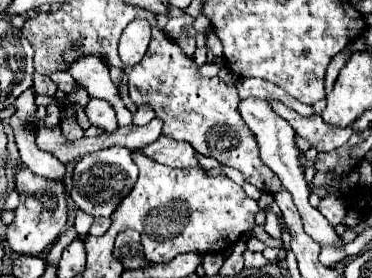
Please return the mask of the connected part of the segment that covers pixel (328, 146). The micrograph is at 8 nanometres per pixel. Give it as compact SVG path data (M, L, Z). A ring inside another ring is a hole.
M268 101L270 107L274 109L276 115L280 115L282 119L286 119L294 131L306 139L310 143L310 147L314 147L318 153L328 153L328 151L334 151L338 147L342 147L350 135L352 135L352 129L350 127L334 127L334 125L328 125L322 121L320 115L310 115L310 117L302 117L298 115L296 111L288 109L286 105L282 105L280 101Z

